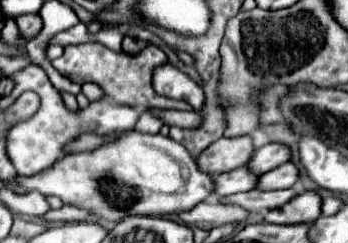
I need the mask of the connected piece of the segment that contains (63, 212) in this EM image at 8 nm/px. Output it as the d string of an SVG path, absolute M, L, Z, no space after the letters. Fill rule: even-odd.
M63 205L61 209L51 209L43 215L45 221L85 221L85 219L91 219L87 211L83 209L77 209L77 207L67 207Z

